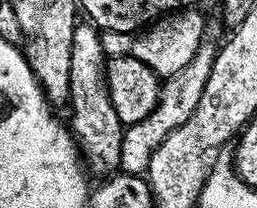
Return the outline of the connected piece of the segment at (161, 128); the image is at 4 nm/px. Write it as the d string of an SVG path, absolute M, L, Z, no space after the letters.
M203 41L199 45L199 49L195 53L195 57L191 57L191 61L187 61L187 65L177 75L170 75L161 84L161 100L155 105L155 109L147 117L143 117L143 121L131 123L126 126L125 136L123 137L123 145L121 146L121 166L120 170L127 175L144 176L149 169L151 161L151 153L155 153L155 149L167 137L167 133L171 133L179 125L183 125L191 117L191 113L195 113L195 105L199 105L199 97L203 97L203 85L207 85L207 77L211 77L211 65L217 56L218 44L216 42L209 43Z

